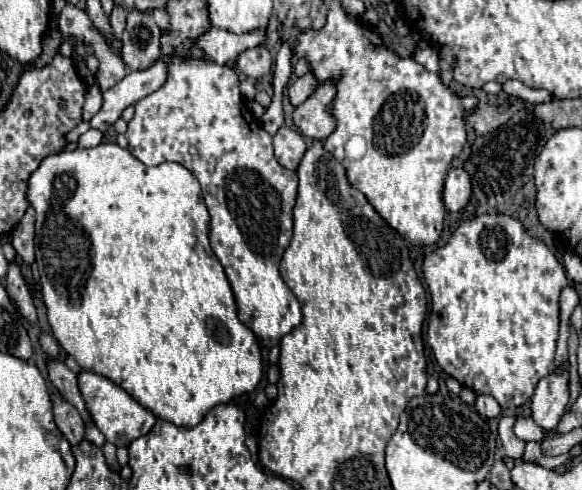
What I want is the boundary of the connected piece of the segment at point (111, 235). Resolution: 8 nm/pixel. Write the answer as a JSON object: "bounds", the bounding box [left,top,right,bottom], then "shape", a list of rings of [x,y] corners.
{"bounds":[29,143,263,427],"shape":[[[99,143],[91,149],[61,151],[41,161],[29,179],[29,203],[37,211],[35,221],[35,261],[39,267],[39,283],[47,307],[49,325],[59,345],[75,357],[79,367],[95,371],[119,387],[123,387],[139,405],[149,409],[155,417],[167,419],[175,425],[195,427],[203,421],[211,407],[227,403],[243,393],[251,393],[263,377],[263,357],[257,335],[245,327],[237,317],[237,303],[227,283],[225,271],[209,245],[209,211],[201,201],[199,181],[179,163],[161,163],[147,167],[117,143]]]}

